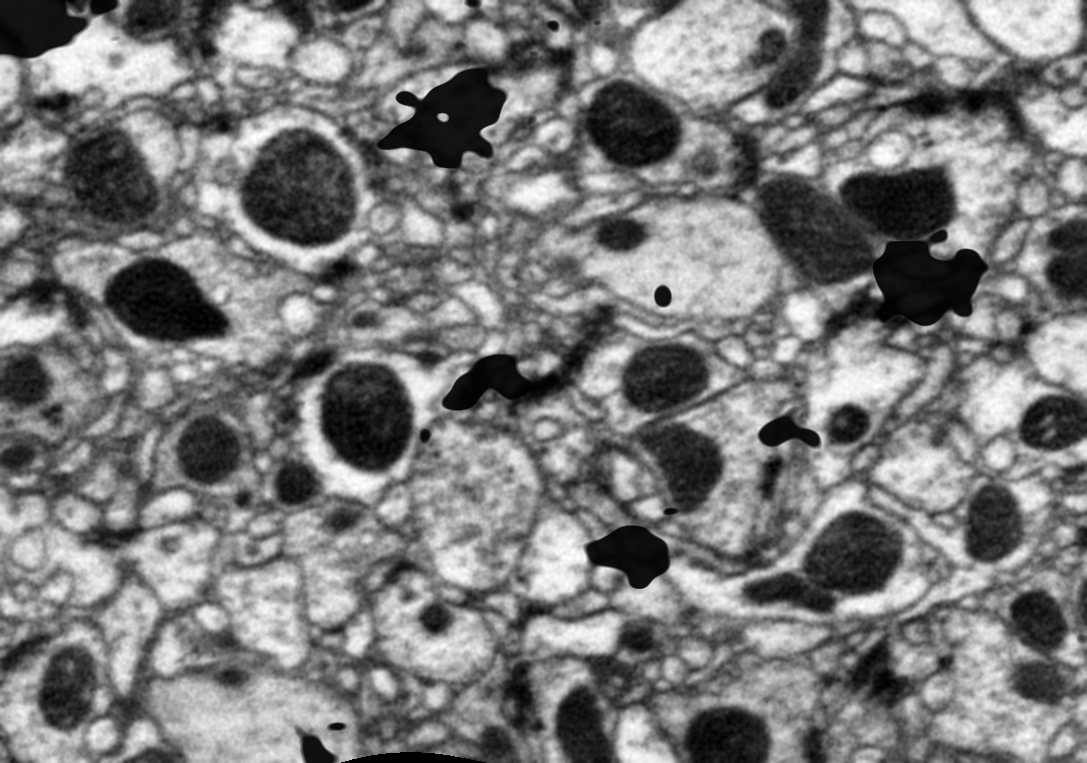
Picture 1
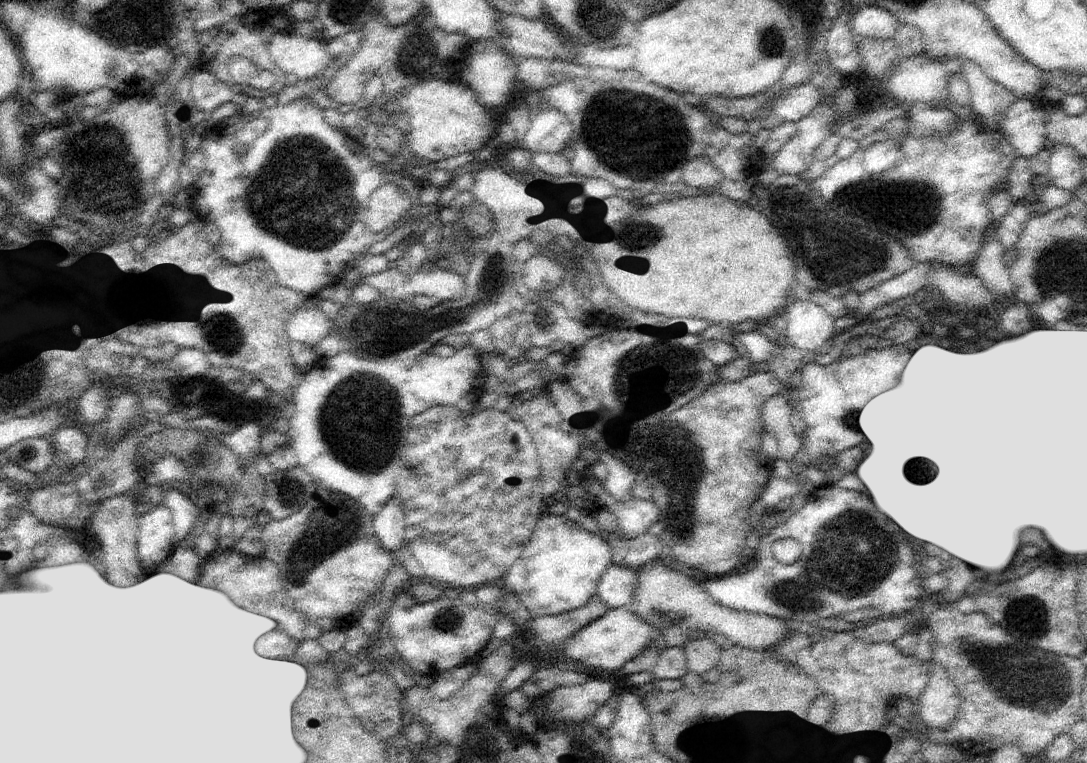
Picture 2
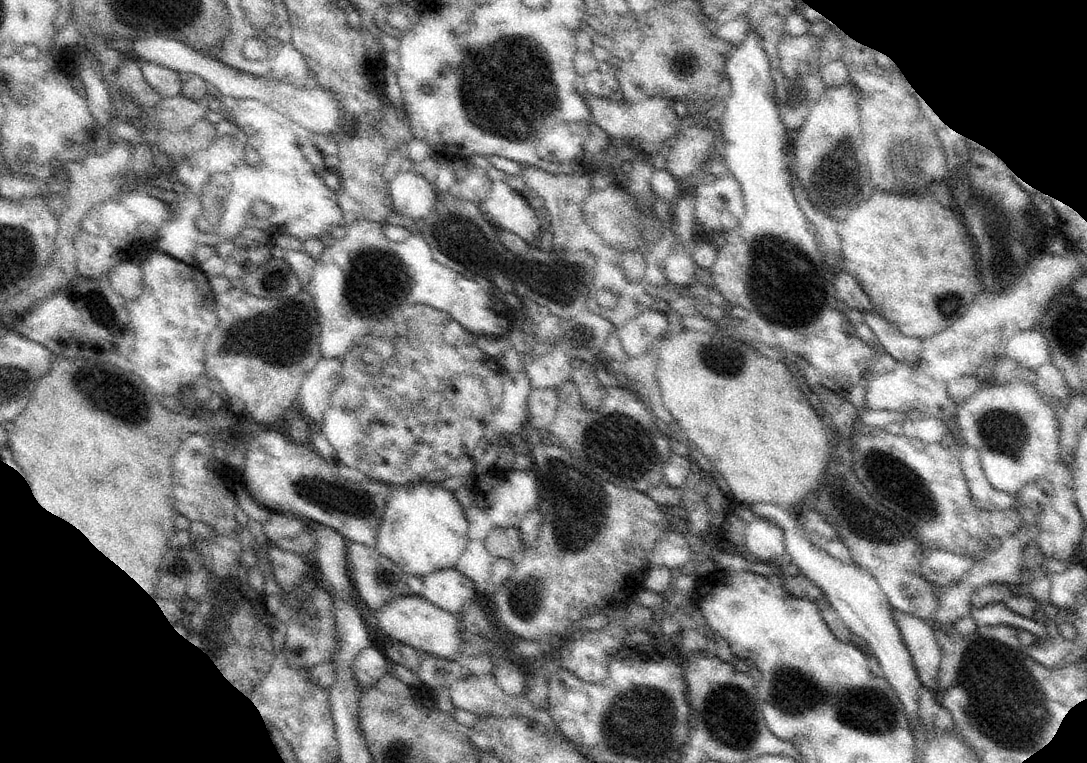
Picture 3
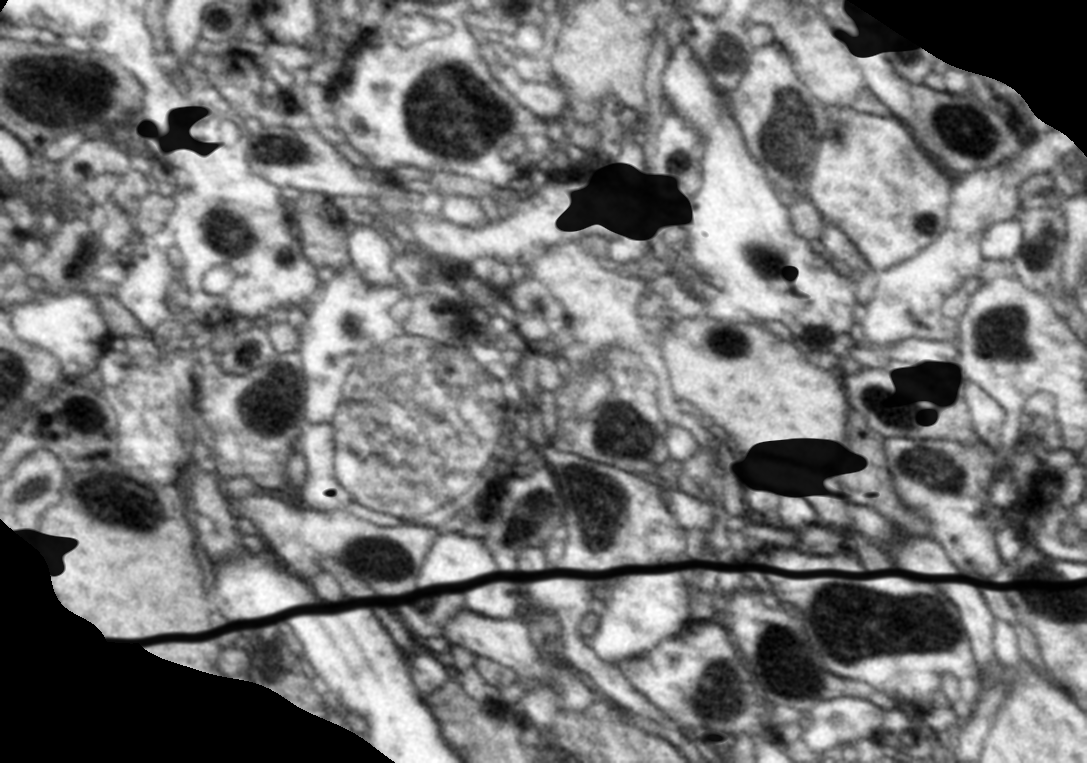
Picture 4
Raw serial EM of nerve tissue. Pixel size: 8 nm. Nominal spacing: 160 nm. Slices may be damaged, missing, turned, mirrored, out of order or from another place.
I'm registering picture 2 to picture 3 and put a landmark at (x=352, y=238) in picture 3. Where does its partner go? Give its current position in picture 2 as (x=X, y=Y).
(x=307, y=415)

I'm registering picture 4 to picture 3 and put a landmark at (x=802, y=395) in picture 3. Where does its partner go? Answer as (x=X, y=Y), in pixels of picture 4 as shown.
(x=800, y=347)

